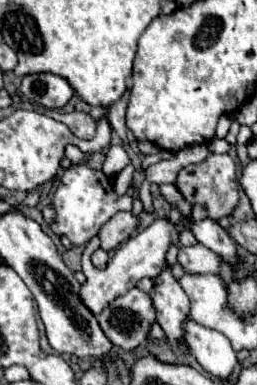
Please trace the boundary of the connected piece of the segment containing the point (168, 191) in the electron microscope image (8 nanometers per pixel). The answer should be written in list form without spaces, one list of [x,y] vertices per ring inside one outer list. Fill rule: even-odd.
[[[161,185],[161,195],[171,203],[171,205],[177,205],[181,215],[187,215],[187,211],[191,211],[191,203],[187,203],[183,199],[183,195],[179,193],[179,189],[175,185]]]

